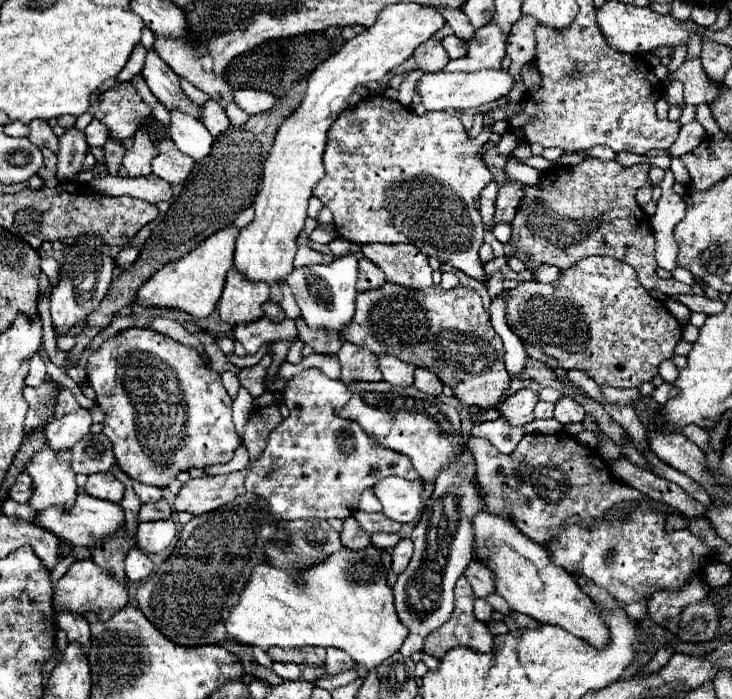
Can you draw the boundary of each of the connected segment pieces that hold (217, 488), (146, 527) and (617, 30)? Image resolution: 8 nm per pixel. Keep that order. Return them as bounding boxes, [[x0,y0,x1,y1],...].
[[173,468,249,516],[137,520,175,552],[595,2,689,54]]

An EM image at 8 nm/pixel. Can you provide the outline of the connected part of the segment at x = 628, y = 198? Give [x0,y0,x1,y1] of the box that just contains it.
[509,158,691,296]

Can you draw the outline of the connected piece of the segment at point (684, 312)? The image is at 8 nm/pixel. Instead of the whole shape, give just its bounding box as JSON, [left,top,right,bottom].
[665,300,691,324]

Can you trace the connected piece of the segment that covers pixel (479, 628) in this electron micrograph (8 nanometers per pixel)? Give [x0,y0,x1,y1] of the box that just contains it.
[425,576,493,658]

